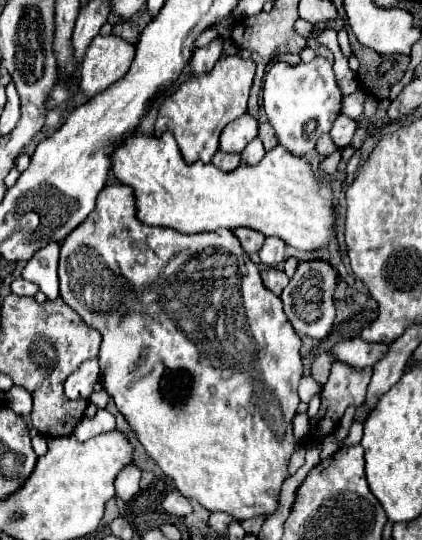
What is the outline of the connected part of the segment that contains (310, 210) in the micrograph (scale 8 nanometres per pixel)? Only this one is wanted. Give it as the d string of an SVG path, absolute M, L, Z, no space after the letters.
M134 132L128 138L124 138L124 142L118 142L118 148L110 154L110 158L112 158L110 166L112 176L134 190L136 216L140 222L150 226L168 226L184 234L196 234L206 230L210 232L216 228L234 230L246 226L264 236L278 236L296 250L314 252L328 246L332 238L332 228L336 226L338 220L336 208L332 204L334 200L332 186L322 178L314 176L306 156L294 156L280 144L274 146L270 152L266 152L266 156L258 164L254 166L240 164L232 172L222 172L218 166L212 166L210 162L208 164L184 162L172 134L162 134L158 138Z

